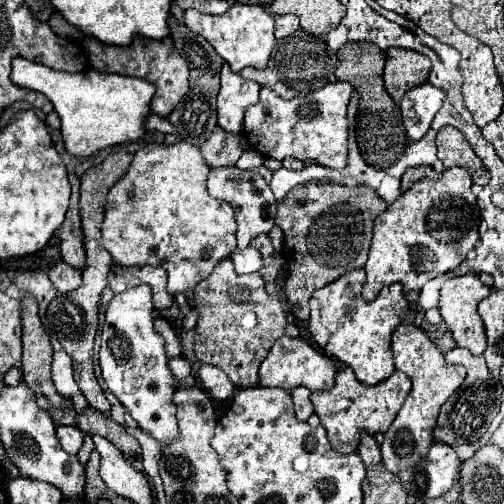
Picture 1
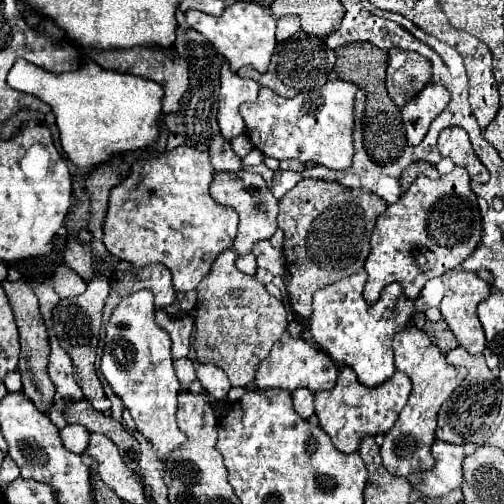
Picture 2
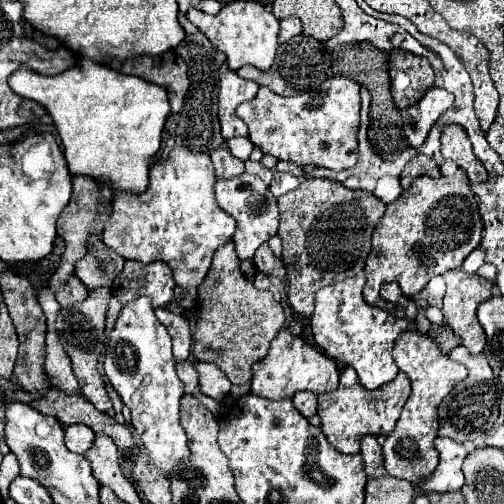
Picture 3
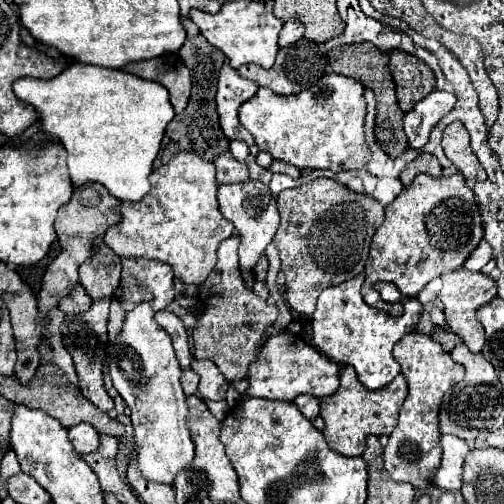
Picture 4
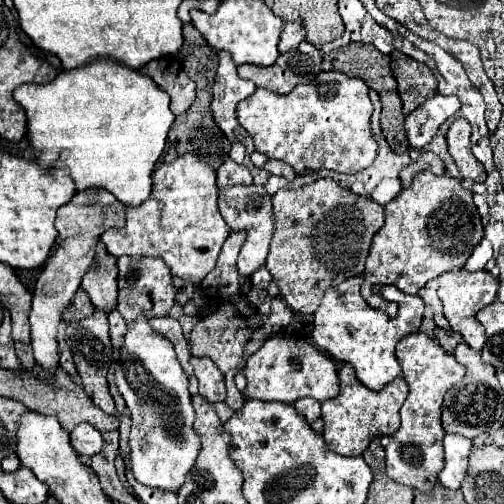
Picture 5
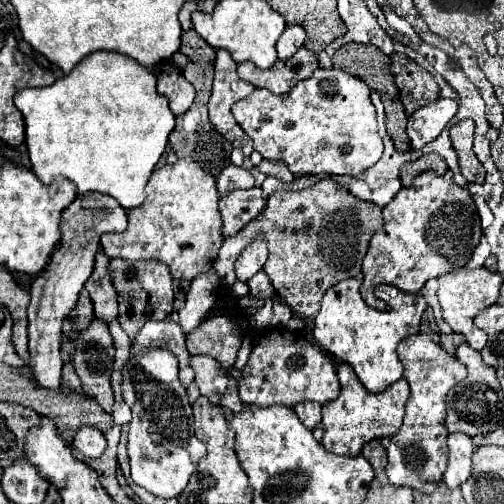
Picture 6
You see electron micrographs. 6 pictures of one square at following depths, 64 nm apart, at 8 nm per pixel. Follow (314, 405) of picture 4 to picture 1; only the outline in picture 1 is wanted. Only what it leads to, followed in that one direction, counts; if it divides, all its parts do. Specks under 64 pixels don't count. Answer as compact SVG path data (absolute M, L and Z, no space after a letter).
M304 386L294 388L292 398L294 398L294 408L296 408L296 418L308 420L310 414L314 414L314 406L310 402L310 390Z

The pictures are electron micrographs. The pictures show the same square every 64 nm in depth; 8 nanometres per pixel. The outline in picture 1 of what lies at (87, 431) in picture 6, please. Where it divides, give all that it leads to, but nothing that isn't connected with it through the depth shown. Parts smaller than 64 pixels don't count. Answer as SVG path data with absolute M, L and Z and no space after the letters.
M60 426L60 428L56 428L56 434L60 440L60 446L66 452L78 454L78 450L82 448L82 442L84 442L84 432L78 426Z

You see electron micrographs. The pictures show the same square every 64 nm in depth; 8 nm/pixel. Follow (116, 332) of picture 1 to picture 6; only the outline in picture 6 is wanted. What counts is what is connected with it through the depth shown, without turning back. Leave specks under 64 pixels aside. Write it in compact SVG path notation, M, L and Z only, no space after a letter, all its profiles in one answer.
M152 348L146 354L134 356L124 368L124 400L132 408L130 436L128 436L128 456L132 466L132 480L158 498L178 498L186 488L190 476L196 472L200 458L206 452L202 440L194 436L194 416L186 396L186 388L178 380L176 358L168 350Z

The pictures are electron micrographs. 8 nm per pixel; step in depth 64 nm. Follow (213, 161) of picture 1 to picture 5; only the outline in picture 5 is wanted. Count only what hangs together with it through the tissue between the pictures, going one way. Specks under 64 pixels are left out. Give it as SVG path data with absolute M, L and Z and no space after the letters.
M230 158L224 160L224 164L220 166L220 170L216 172L216 184L220 190L224 188L230 188L230 186L236 186L236 184L242 184L242 186L248 186L252 184L252 174L246 166L240 166L236 162L232 162Z

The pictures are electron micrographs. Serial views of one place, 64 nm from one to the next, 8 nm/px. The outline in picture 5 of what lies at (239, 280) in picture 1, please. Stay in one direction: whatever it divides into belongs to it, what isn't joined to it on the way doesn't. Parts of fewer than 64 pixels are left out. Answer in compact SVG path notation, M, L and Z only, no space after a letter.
M230 232L230 236L226 238L216 266L204 278L204 292L208 292L208 296L220 296L222 302L220 302L220 306L214 314L208 314L208 316L198 320L198 324L190 332L190 340L188 340L192 356L212 358L214 364L222 372L234 370L240 364L244 344L250 340L254 330L258 330L258 310L254 306L250 306L238 290L238 278L240 276L236 272L236 256L238 256L244 240L246 240L246 232Z

